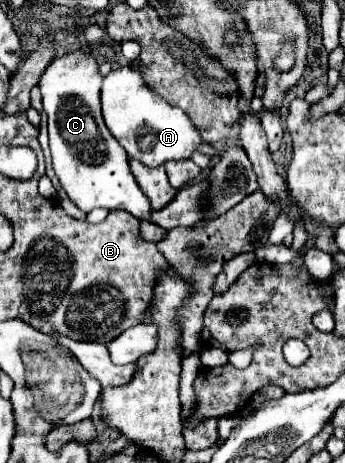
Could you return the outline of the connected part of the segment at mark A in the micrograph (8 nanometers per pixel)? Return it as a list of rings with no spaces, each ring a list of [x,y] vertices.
[[[131,66],[111,70],[101,84],[101,110],[109,132],[127,150],[131,158],[141,160],[147,166],[161,166],[167,160],[191,158],[201,136],[193,128],[187,114],[157,96]]]

